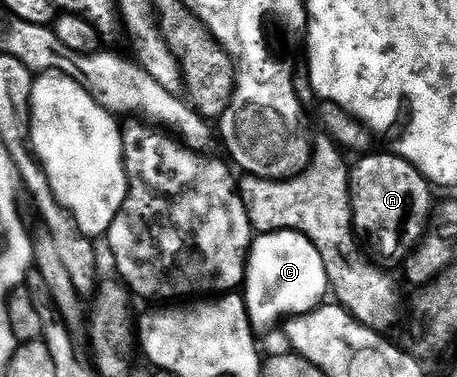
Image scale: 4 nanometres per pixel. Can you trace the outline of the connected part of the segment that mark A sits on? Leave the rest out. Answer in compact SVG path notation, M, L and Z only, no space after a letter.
M388 150L378 153L377 156L372 155L361 155L357 159L360 161L356 165L353 163L350 168L352 227L359 243L365 249L368 247L381 260L376 259L381 265L392 264L395 260L397 262L403 261L423 237L428 226L428 218L432 215L434 207L431 192L433 189L421 172L410 162L403 160L401 156L397 156Z

